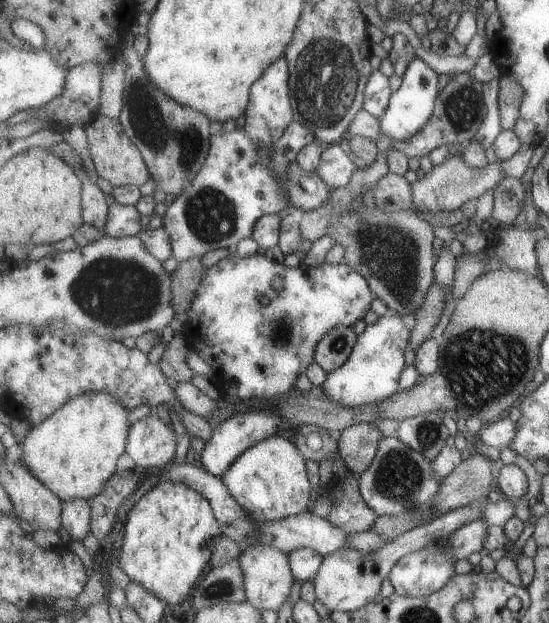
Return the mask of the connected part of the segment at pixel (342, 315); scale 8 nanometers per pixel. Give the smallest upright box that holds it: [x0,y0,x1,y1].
[189,253,376,400]

